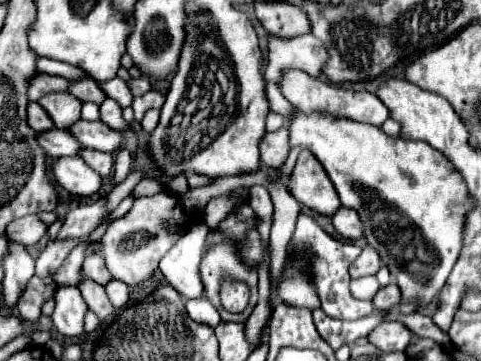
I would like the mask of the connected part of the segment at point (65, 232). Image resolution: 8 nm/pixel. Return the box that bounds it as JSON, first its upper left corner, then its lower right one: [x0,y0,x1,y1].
[57,197,109,239]

